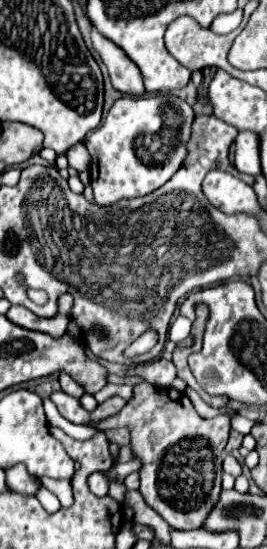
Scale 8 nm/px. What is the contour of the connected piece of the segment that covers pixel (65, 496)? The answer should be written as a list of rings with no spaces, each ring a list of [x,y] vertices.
[[[42,477],[40,481],[42,481],[42,485],[48,491],[52,491],[58,497],[58,501],[62,503],[62,507],[70,507],[72,505],[74,499],[72,499],[72,485],[70,485],[70,481],[52,481],[48,477]]]

